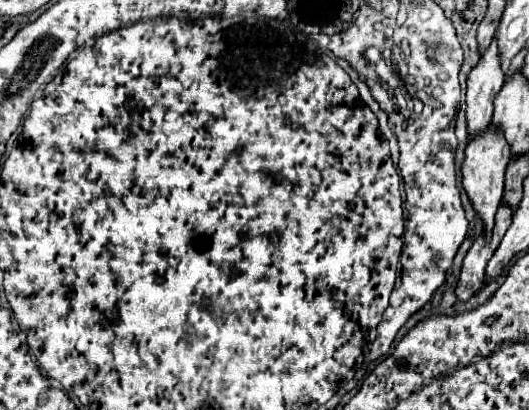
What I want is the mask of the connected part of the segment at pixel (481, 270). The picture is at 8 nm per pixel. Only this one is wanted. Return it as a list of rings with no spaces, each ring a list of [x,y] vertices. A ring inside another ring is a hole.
[[[501,202],[499,210],[497,210],[497,216],[495,216],[495,228],[493,228],[491,236],[479,234],[475,238],[473,246],[469,248],[469,252],[467,252],[467,256],[463,260],[461,278],[459,278],[459,284],[457,284],[457,290],[455,290],[459,300],[469,300],[485,284],[487,262],[493,256],[493,250],[497,250],[505,230],[509,228],[511,214],[513,214],[513,210],[509,208],[509,204]]]

